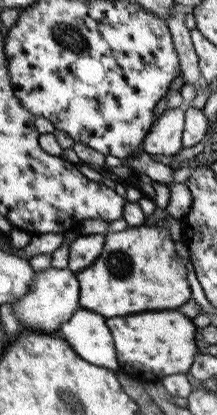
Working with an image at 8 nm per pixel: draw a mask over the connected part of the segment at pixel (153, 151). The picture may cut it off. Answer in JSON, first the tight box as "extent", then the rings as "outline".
{"extent":[140,107,184,155],"outline":[[[183,107],[166,109],[152,123],[140,149],[150,155],[176,155],[184,148],[182,146],[184,123]]]}

